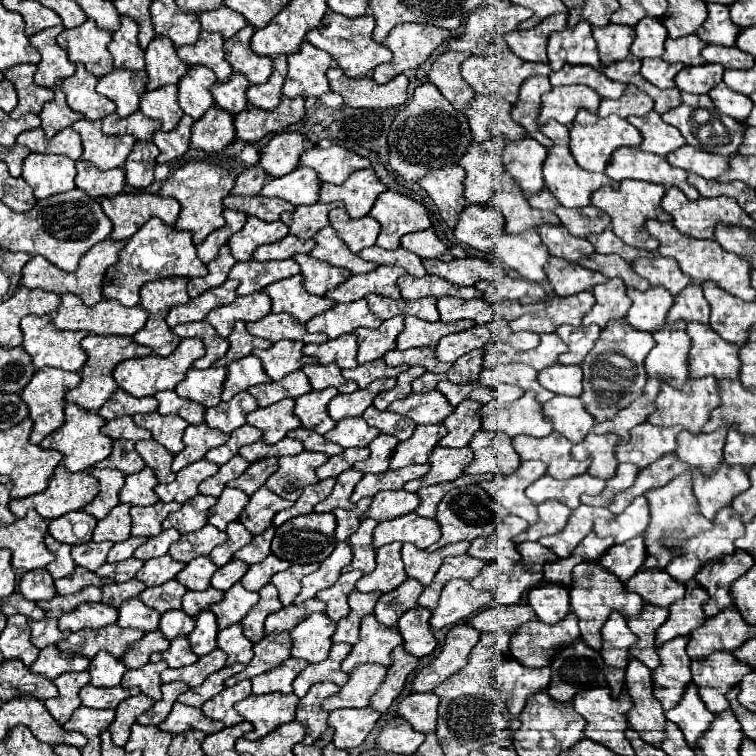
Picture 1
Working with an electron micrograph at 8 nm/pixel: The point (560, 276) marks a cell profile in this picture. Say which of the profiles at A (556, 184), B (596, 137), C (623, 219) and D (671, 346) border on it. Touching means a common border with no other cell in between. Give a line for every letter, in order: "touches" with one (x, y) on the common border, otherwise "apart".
A: apart
B: apart
C: apart
D: apart

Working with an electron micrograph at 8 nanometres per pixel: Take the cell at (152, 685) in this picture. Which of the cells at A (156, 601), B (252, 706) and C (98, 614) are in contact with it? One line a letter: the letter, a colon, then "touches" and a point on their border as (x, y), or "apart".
A: apart
B: apart
C: apart

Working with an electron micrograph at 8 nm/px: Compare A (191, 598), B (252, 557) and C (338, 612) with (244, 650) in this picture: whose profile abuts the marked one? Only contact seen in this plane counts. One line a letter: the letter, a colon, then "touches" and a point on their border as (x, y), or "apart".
A: apart
B: apart
C: apart

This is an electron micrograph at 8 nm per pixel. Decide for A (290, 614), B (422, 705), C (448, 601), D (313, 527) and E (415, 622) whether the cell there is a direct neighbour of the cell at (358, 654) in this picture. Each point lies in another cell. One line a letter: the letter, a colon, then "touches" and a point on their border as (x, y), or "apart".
A: apart
B: apart
C: apart
D: apart
E: touches (400, 634)

